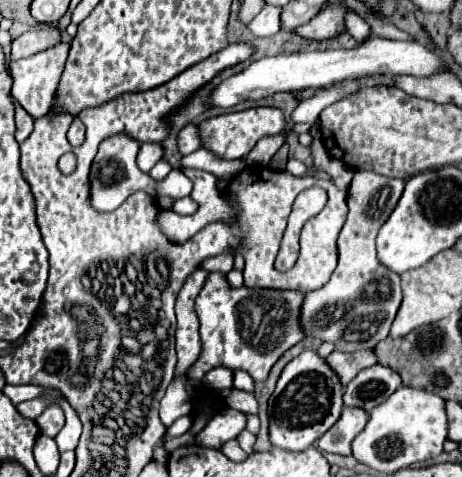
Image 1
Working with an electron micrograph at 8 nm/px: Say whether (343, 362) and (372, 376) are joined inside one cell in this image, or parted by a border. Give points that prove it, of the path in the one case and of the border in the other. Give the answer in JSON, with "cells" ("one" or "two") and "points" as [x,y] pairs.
{"cells":"two","points":[[345,386],[349,384],[353,377],[357,376],[359,371],[376,365],[378,362]]}

